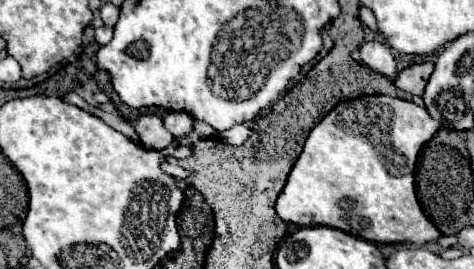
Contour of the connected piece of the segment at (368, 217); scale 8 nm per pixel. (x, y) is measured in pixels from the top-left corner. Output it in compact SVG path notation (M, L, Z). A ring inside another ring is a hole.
M365 95L365 97L357 97L357 99L349 99L349 101L343 101L339 103L325 119L321 119L321 123L309 133L307 141L305 141L305 147L299 155L299 159L295 161L289 177L287 177L287 183L281 191L281 195L277 197L277 203L275 203L275 211L277 215L285 221L285 223L295 223L295 225L327 225L327 227L335 227L335 229L341 229L345 233L351 233L355 237L361 237L361 239L367 239L367 241L373 241L373 243L415 243L415 245L425 245L429 241L435 241L441 233L437 231L437 227L423 215L421 207L419 207L419 201L417 201L417 195L415 195L415 161L417 161L417 155L421 151L421 147L439 131L441 123L435 121L425 107L419 107L411 101L403 101L403 99L393 99L393 97L387 97L387 95ZM383 125L389 125L387 127L387 135L389 135L389 143L383 143Z

